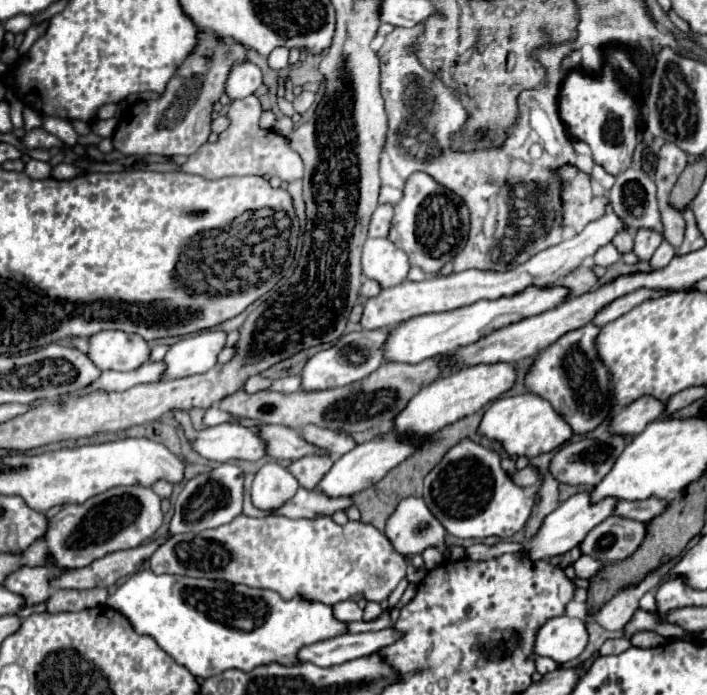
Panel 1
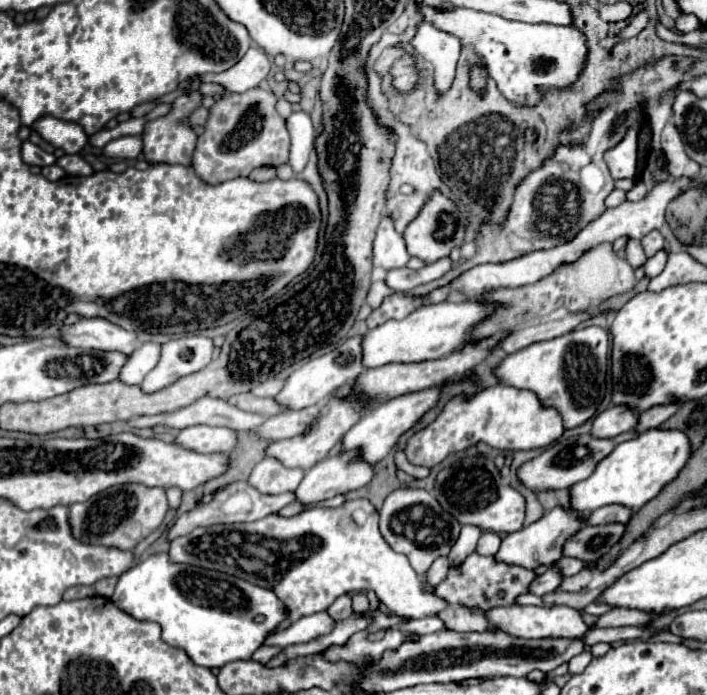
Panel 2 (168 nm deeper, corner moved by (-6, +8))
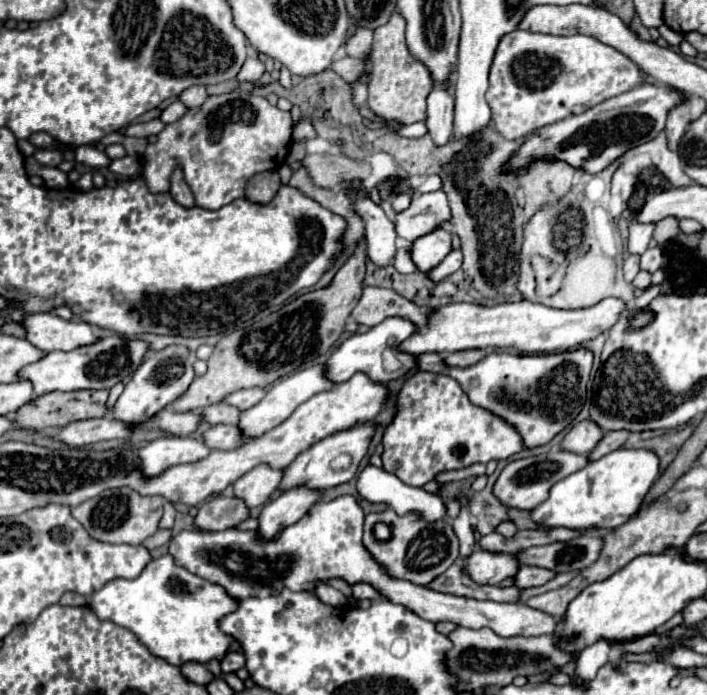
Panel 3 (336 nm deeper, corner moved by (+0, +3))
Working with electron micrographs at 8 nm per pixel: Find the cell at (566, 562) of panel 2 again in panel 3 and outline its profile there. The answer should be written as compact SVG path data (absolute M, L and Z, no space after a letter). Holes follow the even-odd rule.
M520 567L518 575L516 575L516 587L520 587L520 589L538 587L538 585L548 583L554 577L556 577L556 573L546 571L544 567Z

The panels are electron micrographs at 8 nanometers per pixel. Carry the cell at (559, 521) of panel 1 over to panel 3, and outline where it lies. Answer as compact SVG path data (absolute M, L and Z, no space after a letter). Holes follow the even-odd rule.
M486 549L474 551L464 565L476 583L488 585L496 585L508 577L514 577L522 567L522 563L518 563L518 553L494 553Z

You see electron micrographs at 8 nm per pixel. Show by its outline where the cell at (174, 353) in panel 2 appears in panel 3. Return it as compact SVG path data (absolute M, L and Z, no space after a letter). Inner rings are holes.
M168 345L162 351L150 353L132 379L126 383L124 393L114 405L114 417L124 423L142 423L152 417L156 411L170 405L176 397L180 397L188 385L194 381L196 373L192 367L192 351L184 345Z

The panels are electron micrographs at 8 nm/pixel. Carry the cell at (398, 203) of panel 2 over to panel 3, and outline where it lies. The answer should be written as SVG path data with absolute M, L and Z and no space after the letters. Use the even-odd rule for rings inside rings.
M434 191L414 197L406 211L394 213L394 227L398 237L412 243L414 239L434 231L448 219L450 219L448 199L444 191Z

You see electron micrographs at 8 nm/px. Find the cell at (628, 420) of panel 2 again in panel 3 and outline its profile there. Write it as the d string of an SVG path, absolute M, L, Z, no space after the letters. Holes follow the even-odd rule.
M590 419L576 423L568 435L562 441L562 449L566 451L574 451L574 453L590 453L596 443L602 439L604 431Z

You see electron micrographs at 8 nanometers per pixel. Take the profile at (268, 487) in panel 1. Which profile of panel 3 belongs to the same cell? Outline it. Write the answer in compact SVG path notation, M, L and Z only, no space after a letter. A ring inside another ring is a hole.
M258 465L234 483L234 495L242 497L248 507L266 505L278 491L280 481L282 481L282 471Z

